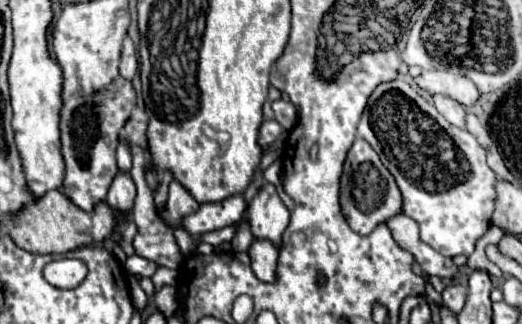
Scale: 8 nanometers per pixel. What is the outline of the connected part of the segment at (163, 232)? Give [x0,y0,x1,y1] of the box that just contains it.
[130,146,184,270]

